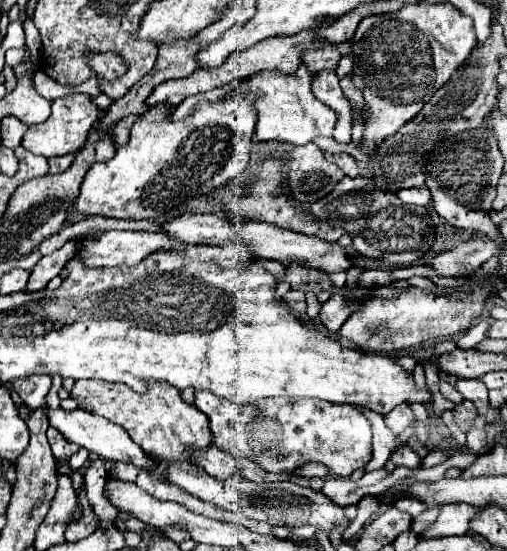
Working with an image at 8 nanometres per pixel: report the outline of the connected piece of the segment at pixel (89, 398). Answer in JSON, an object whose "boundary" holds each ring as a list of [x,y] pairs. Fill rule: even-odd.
{"boundary":[[[83,379],[75,381],[71,399],[77,403],[77,409],[95,413],[115,425],[121,425],[147,455],[159,461],[157,473],[163,473],[169,463],[181,459],[193,463],[189,451],[207,449],[213,441],[205,413],[201,413],[195,405],[185,403],[175,387],[161,381],[151,381],[151,385],[147,385],[147,393],[135,393],[123,383]]]}

